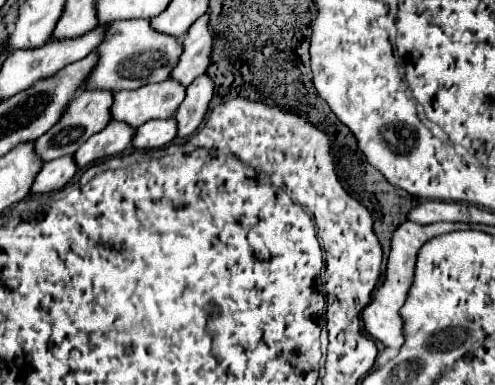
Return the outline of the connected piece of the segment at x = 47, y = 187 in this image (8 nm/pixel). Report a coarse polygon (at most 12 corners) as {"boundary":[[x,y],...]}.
{"boundary":[[74,156],[46,162],[32,194],[60,190],[78,172]]}

